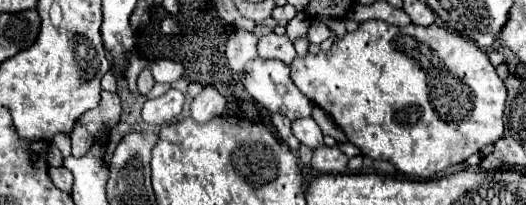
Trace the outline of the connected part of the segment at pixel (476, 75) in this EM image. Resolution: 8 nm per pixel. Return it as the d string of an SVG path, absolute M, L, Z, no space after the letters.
M382 20L362 22L356 32L332 44L328 52L294 58L292 80L298 90L318 104L346 134L346 138L372 160L388 160L400 172L432 178L448 166L460 164L486 144L500 140L504 132L506 86L498 78L490 58L474 42L432 26L392 26Z

